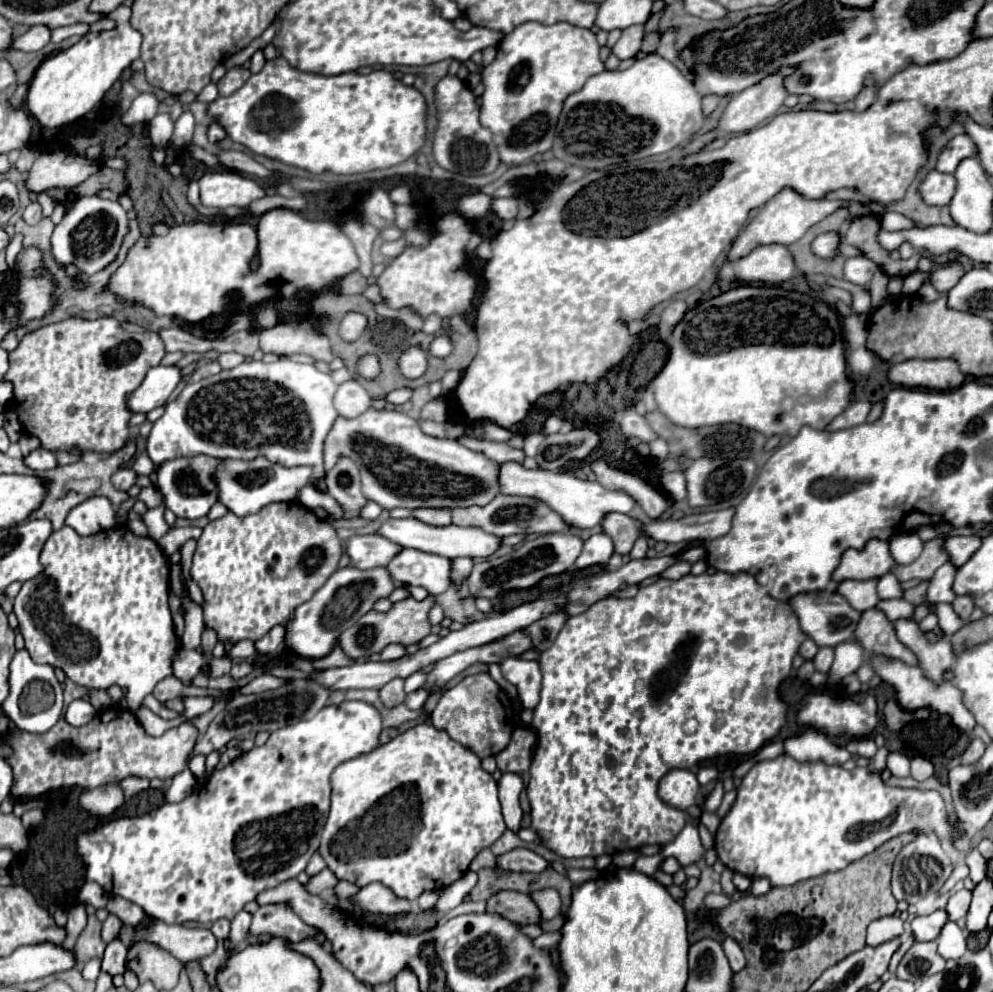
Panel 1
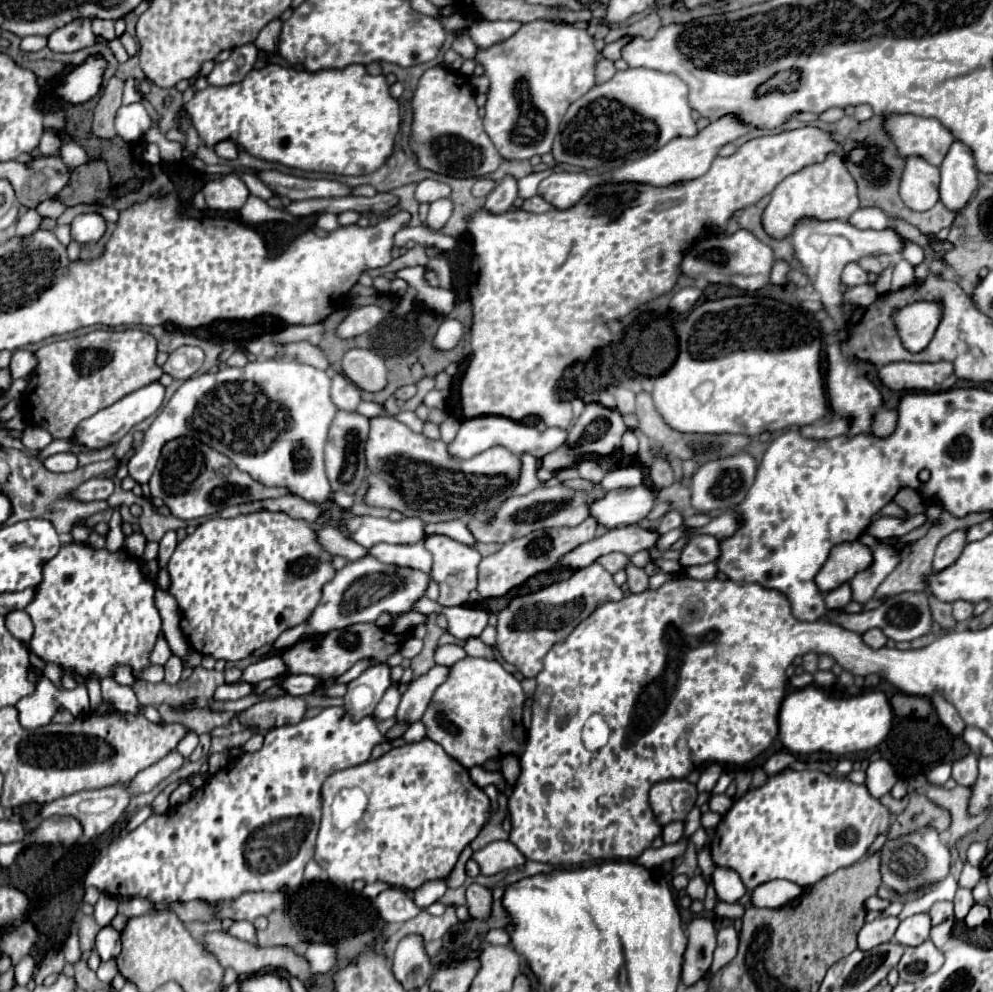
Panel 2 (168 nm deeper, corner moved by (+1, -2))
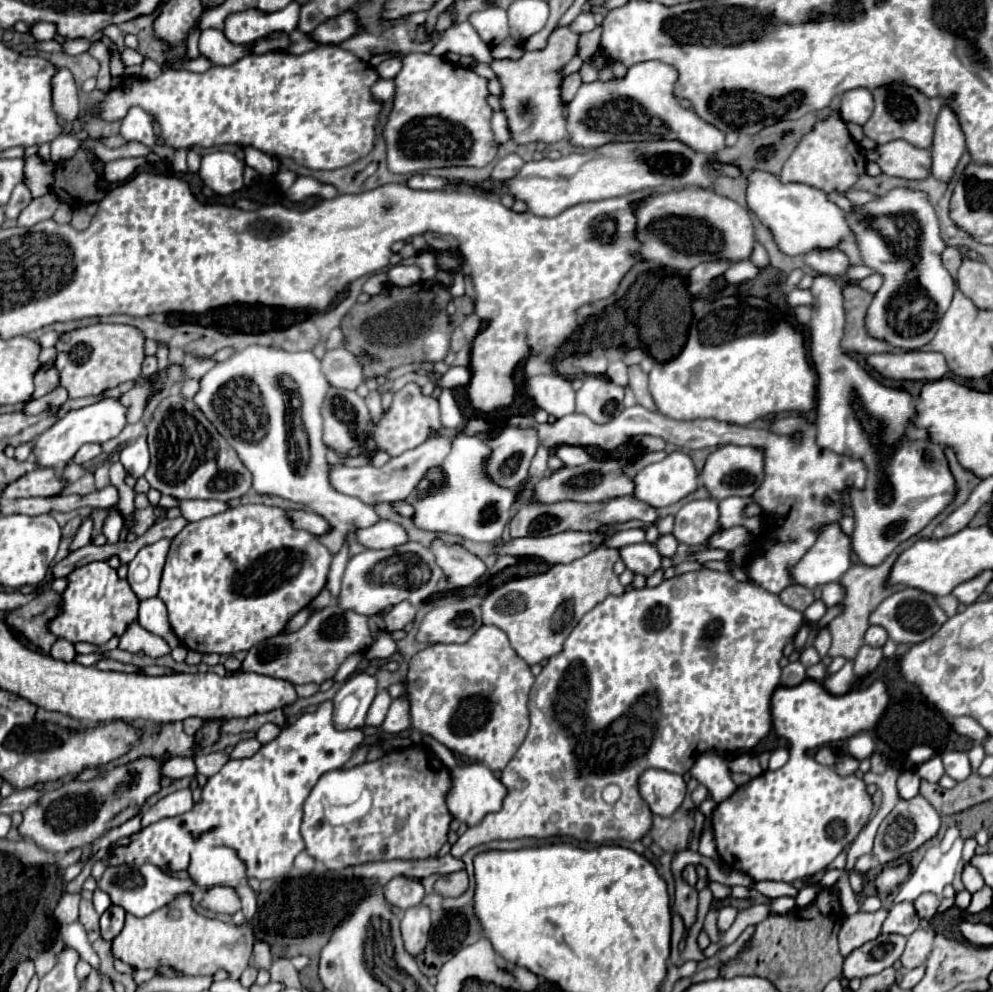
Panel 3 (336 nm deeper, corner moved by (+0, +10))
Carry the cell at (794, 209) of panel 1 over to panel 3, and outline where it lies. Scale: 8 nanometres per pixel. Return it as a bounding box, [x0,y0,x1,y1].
[782,111,866,193]

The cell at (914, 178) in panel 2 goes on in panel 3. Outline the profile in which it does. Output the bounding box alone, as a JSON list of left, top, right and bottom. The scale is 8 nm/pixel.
[876,139,930,179]

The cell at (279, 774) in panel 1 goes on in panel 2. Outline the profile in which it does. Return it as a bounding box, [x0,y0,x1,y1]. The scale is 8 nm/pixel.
[84,707,385,911]

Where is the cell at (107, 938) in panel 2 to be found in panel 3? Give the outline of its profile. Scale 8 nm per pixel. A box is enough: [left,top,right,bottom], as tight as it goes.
[100,905,126,939]

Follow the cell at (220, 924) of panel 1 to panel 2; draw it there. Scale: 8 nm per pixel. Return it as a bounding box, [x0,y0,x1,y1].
[227,921,257,943]

